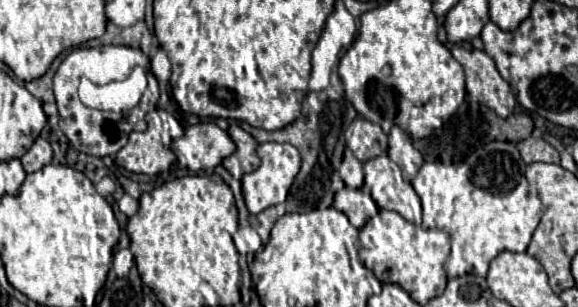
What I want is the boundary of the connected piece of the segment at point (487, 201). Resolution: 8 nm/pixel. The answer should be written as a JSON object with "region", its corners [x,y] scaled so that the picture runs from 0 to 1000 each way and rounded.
{"region":[[[851,459],[841,479],[830,485],[830,498],[810,511],[806,524],[768,534],[763,524],[737,528],[723,570],[713,590],[713,609],[720,616],[723,642],[730,648],[730,687],[734,687],[734,726],[737,746],[765,746],[779,765],[780,821],[775,857],[770,863],[775,906],[801,899],[811,889],[837,902],[844,889],[848,850],[865,818],[886,818],[886,824],[907,824],[924,746],[934,726],[938,687],[931,681],[931,700],[913,694],[913,590],[907,557],[900,544],[910,544],[900,531],[900,498],[889,466],[879,459]]]}

